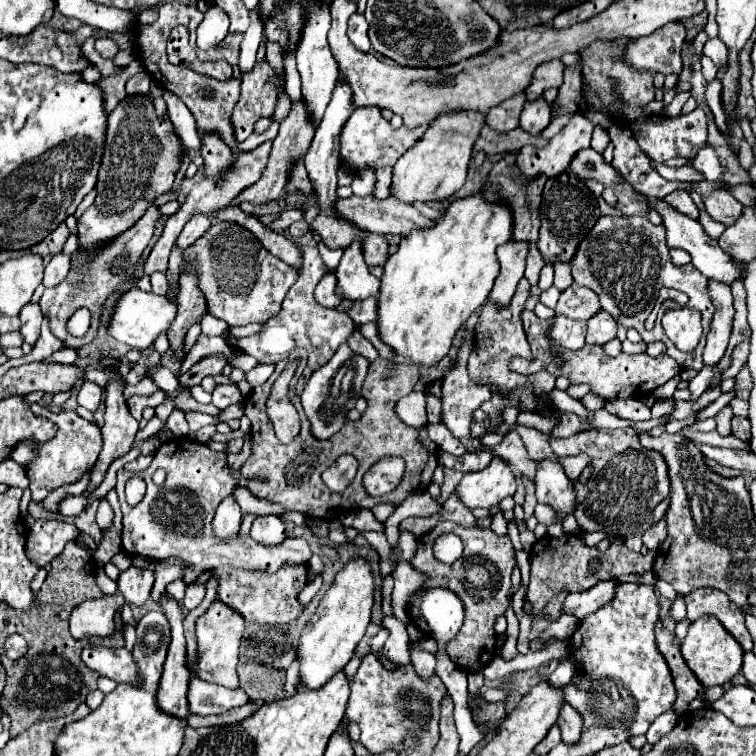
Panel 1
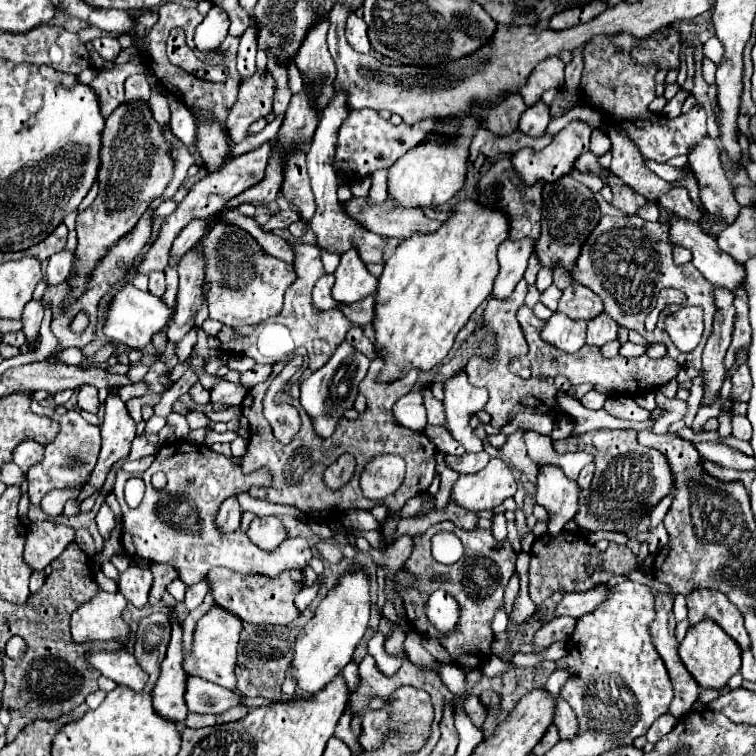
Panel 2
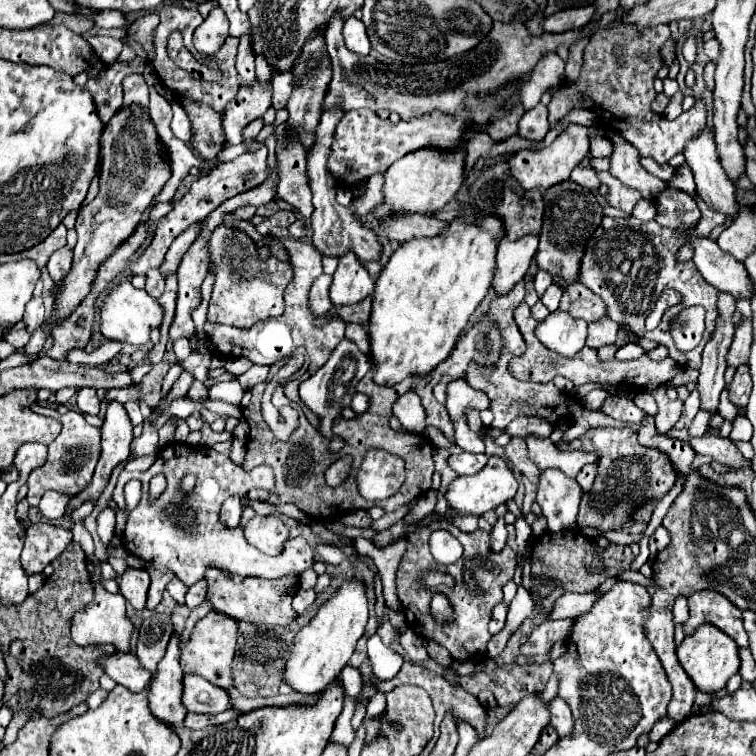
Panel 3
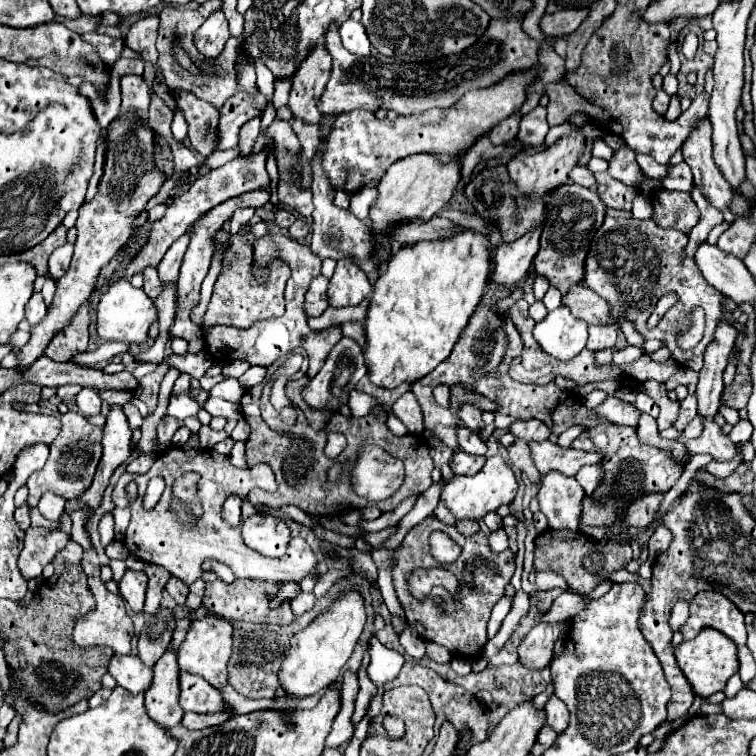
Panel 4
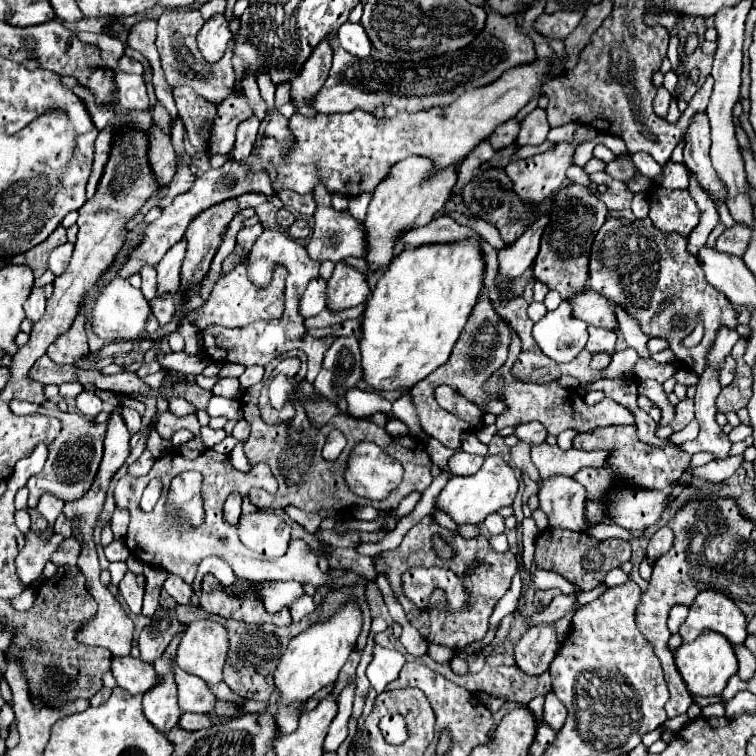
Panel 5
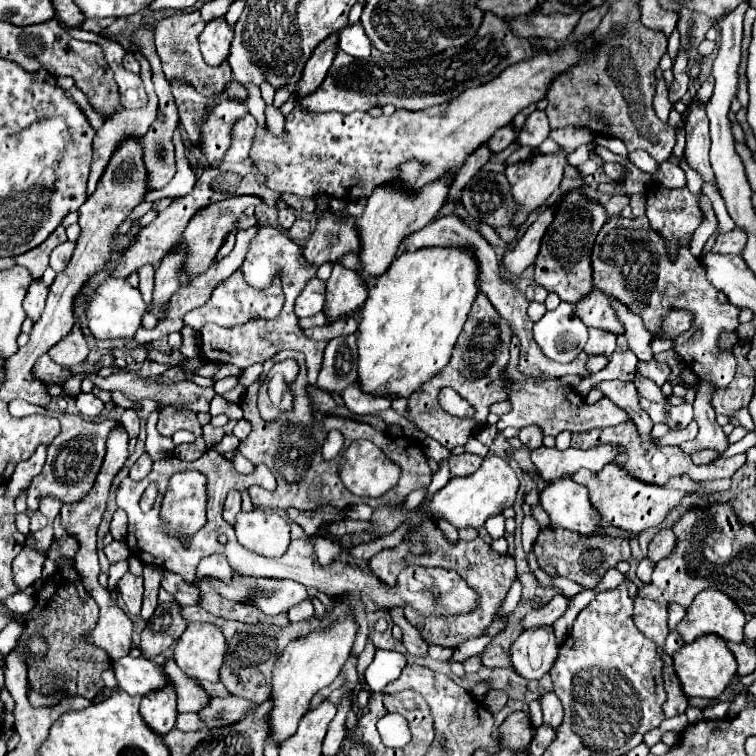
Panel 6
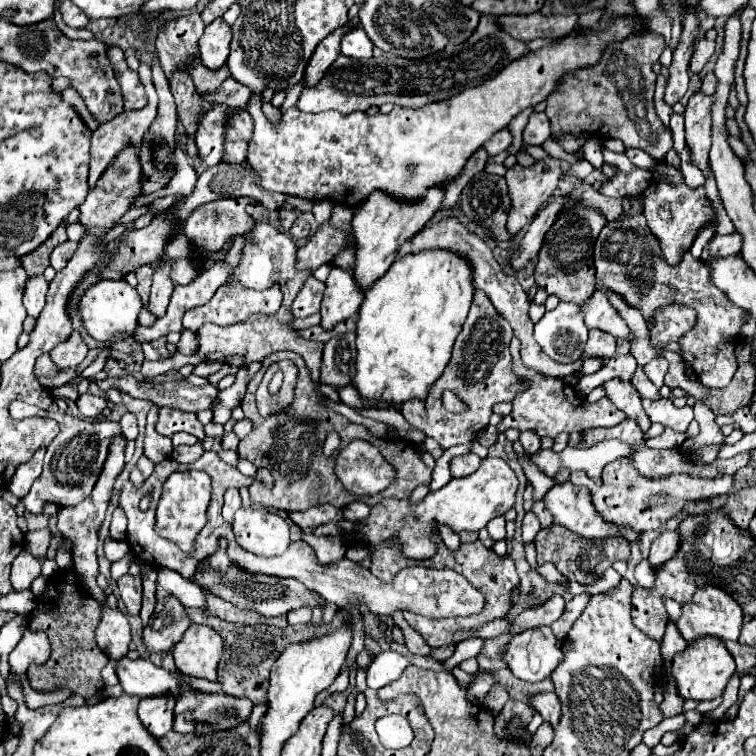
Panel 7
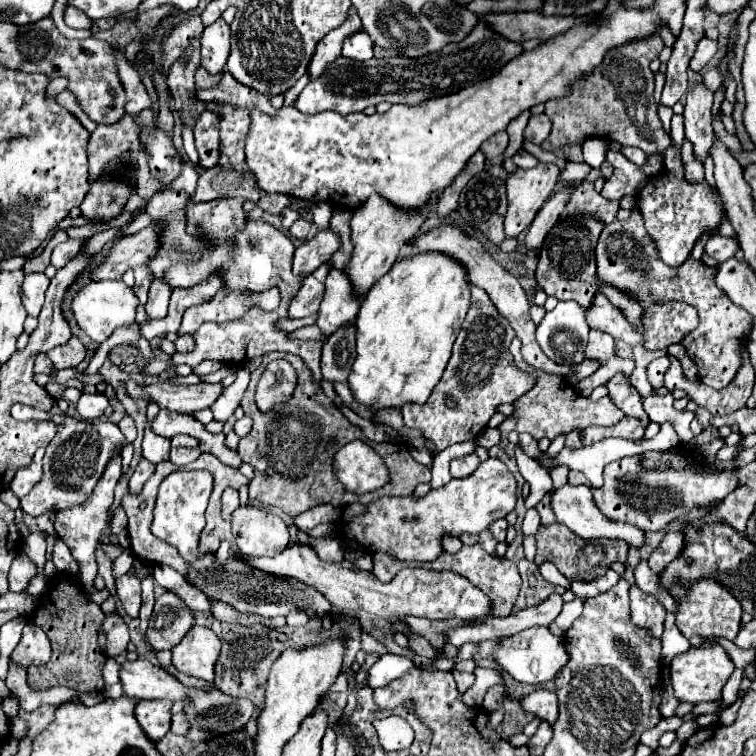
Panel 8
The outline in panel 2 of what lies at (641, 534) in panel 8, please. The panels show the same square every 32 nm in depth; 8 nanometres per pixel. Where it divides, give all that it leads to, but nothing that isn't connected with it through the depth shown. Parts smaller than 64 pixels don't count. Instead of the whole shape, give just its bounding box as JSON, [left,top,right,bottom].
[536,466,578,536]

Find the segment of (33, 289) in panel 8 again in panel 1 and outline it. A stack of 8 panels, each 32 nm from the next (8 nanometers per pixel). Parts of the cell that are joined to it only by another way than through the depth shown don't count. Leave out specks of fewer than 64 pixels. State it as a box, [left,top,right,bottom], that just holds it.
[20,304,42,346]

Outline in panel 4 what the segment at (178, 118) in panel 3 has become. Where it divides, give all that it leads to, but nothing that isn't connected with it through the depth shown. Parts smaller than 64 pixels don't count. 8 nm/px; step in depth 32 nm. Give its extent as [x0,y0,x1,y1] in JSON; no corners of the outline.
[172,110,188,142]

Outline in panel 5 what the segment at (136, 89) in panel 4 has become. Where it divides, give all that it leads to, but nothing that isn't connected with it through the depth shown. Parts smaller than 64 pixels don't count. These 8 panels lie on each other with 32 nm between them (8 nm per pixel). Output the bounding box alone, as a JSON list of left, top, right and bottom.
[114,75,149,110]

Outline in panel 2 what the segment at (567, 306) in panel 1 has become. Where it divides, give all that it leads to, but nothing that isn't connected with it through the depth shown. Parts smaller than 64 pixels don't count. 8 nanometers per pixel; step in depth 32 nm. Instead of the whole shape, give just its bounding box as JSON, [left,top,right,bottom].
[558,282,604,320]

